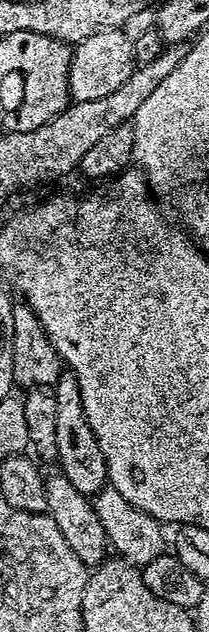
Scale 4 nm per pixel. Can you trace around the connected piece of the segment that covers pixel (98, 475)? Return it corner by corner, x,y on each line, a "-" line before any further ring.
63,374
57,384
52,388
56,398
56,444
58,446
57,463
62,464
61,475
76,486
84,495
93,497
107,487
108,466
104,458
104,450
100,448
100,442
96,440
96,434
92,432
92,426
88,426
88,418
84,414
84,402
80,396
80,386
74,375

